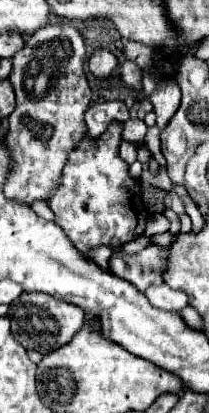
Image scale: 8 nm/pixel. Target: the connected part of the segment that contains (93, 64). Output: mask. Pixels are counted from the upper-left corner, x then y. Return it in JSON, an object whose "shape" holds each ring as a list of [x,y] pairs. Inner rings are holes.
{"shape":[[[98,50],[90,56],[88,68],[98,78],[108,78],[114,70],[118,70],[118,58],[110,50]]]}

